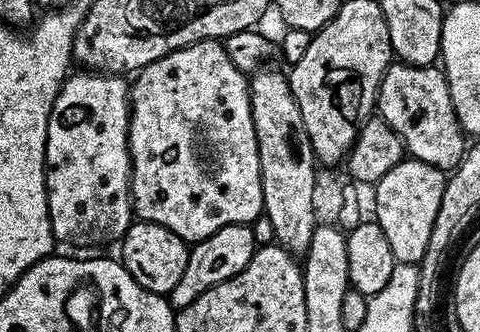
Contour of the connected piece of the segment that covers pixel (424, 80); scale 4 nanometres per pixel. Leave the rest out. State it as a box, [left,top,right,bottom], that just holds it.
[376,61,459,159]

